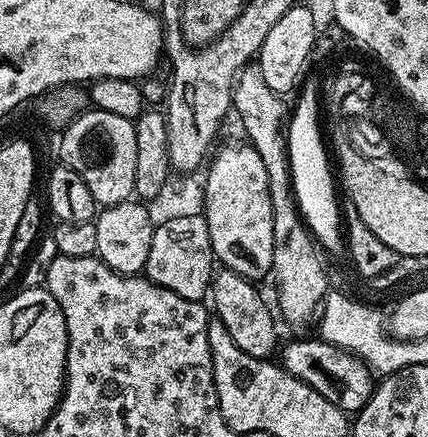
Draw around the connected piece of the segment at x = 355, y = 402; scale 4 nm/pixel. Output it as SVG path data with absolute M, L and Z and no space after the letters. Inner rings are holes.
M320 337L295 339L280 348L280 355L279 361L285 371L315 389L319 397L327 397L331 405L335 405L343 412L360 411L364 403L373 395L375 375L369 370L369 366L358 355L352 355L342 347L331 345L325 339Z

